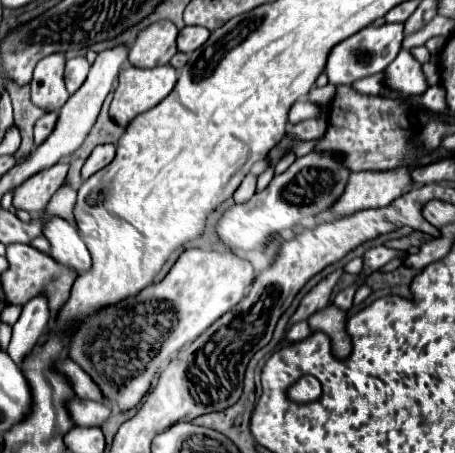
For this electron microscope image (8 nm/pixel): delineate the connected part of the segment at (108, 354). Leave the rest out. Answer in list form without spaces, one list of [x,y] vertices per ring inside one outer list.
[[[202,248],[184,250],[162,282],[150,284],[136,298],[126,298],[114,306],[104,308],[104,312],[98,312],[96,316],[84,320],[80,328],[72,334],[72,340],[68,344],[68,356],[92,376],[92,380],[104,392],[106,402],[116,402],[120,410],[134,408],[148,392],[156,368],[164,360],[172,358],[184,344],[196,340],[222,314],[232,310],[250,292],[254,278],[256,272],[250,260],[240,258],[228,250],[202,250]]]

